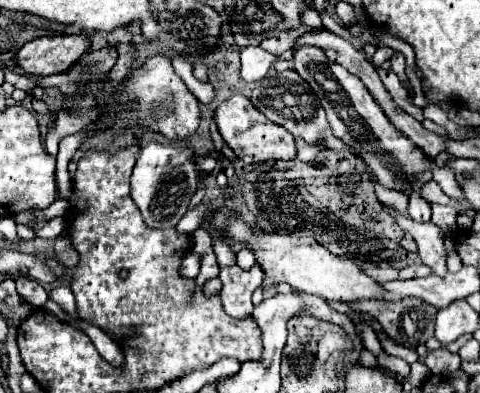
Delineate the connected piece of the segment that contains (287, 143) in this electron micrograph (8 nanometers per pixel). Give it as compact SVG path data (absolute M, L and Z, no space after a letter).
M232 94L228 100L220 102L212 118L218 126L222 140L244 164L256 164L266 160L292 160L296 154L294 136L284 126L276 126L264 114L260 114L244 94Z

